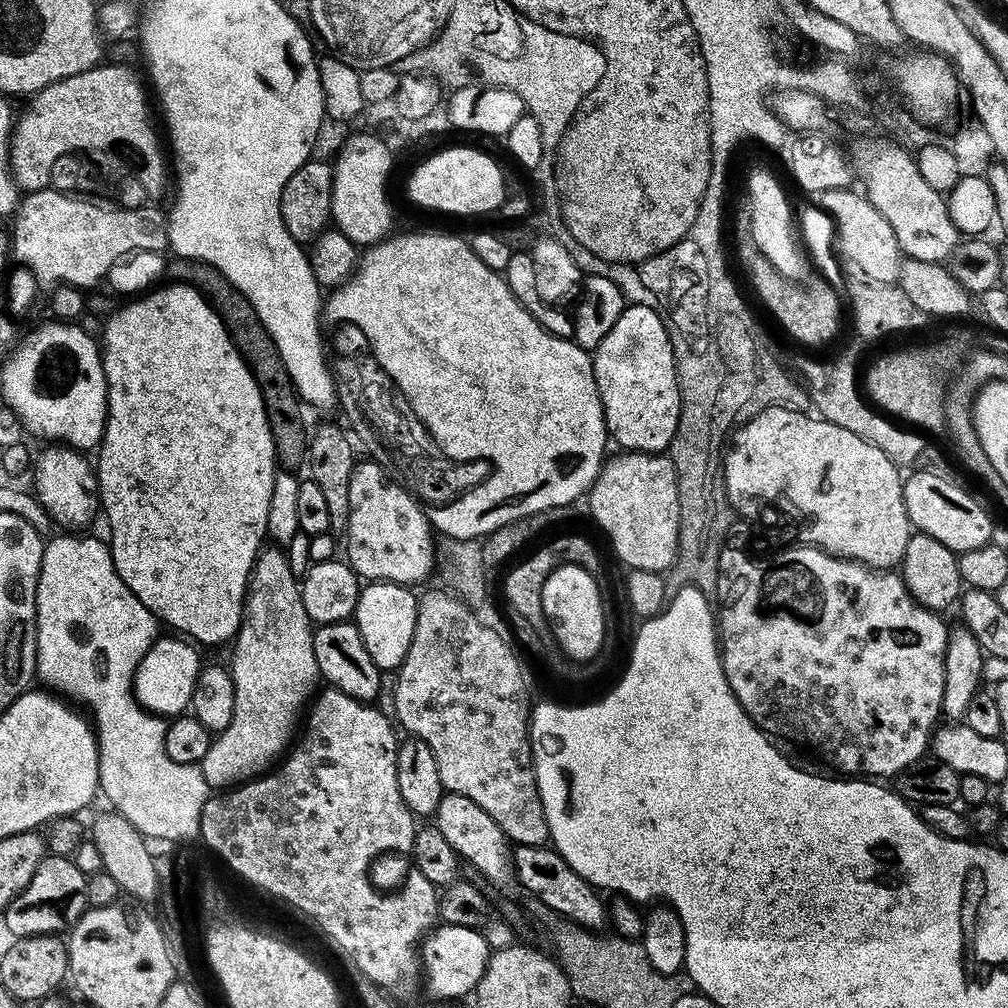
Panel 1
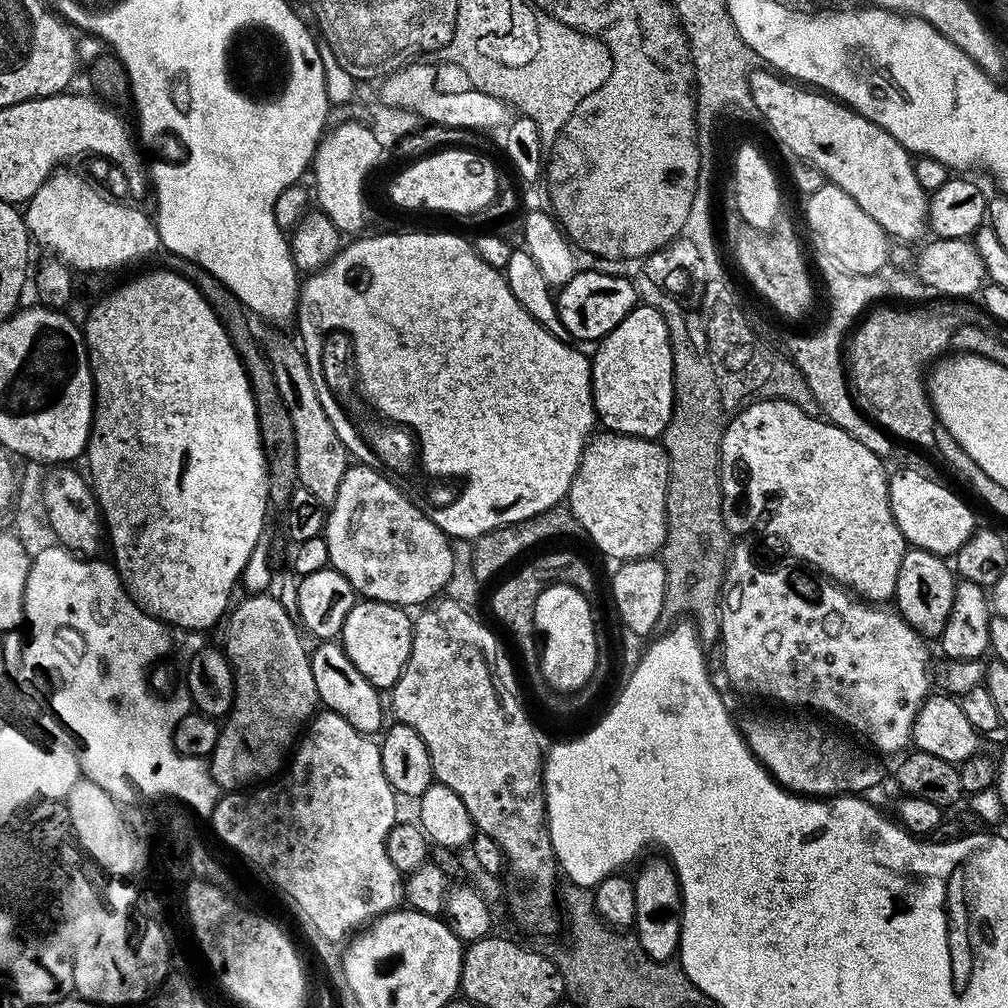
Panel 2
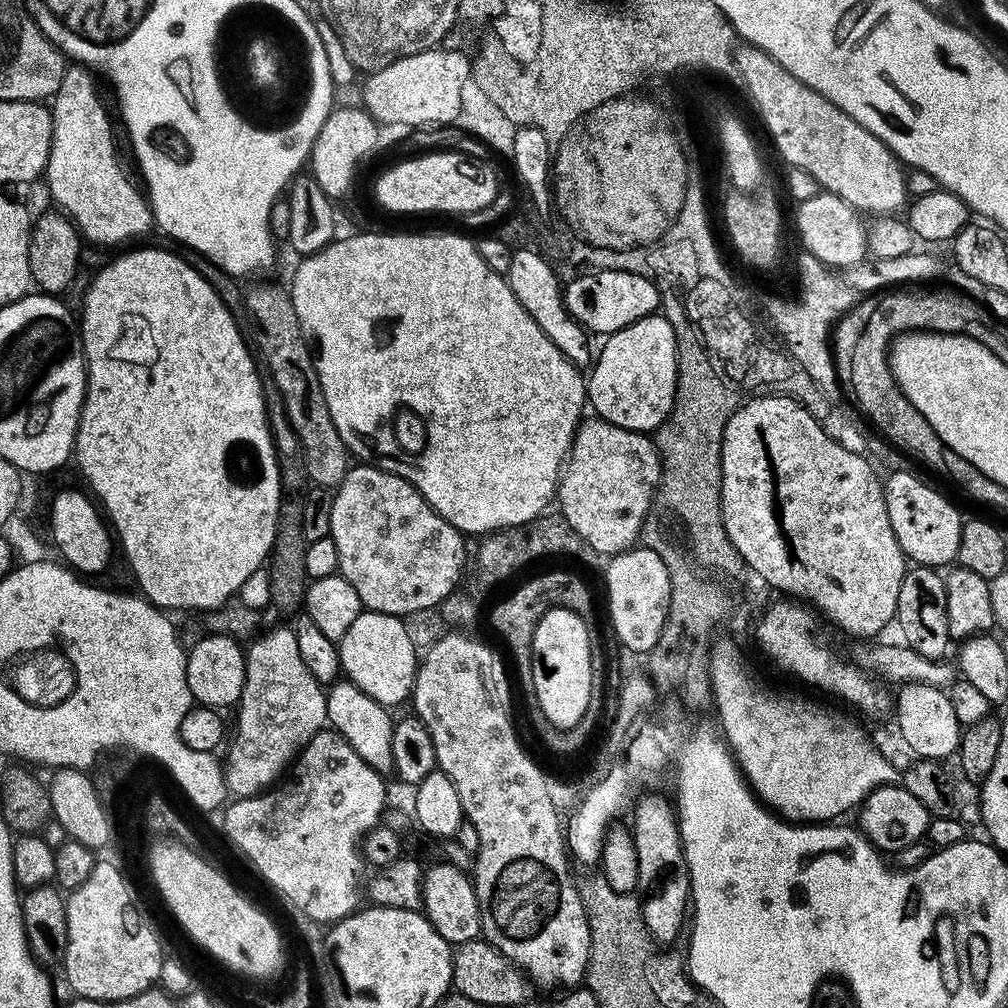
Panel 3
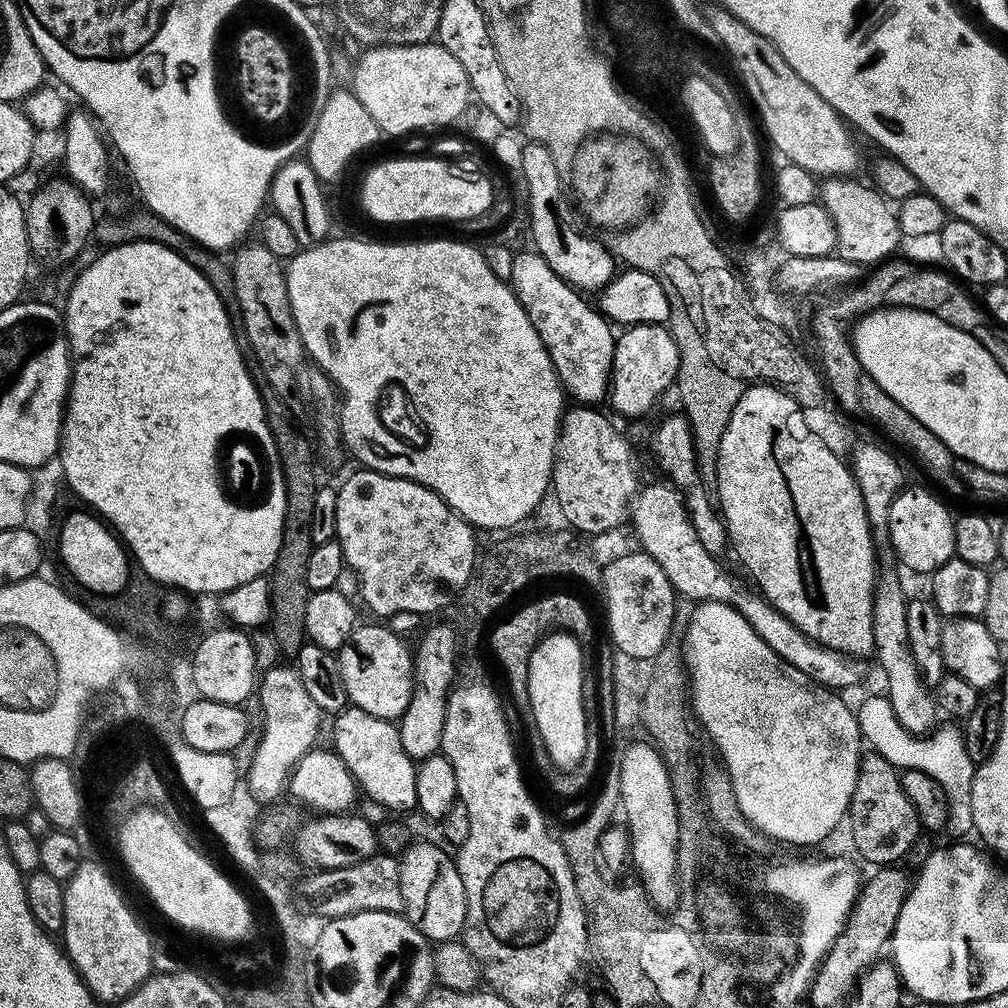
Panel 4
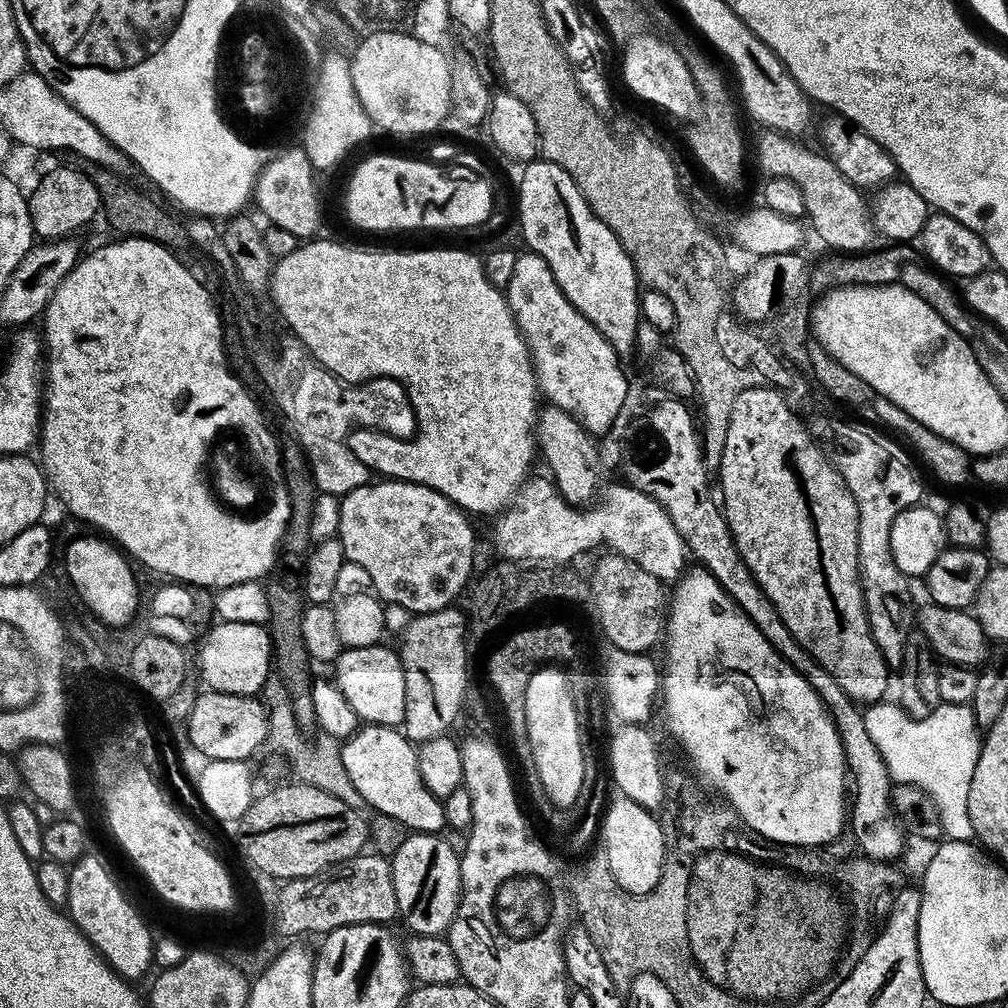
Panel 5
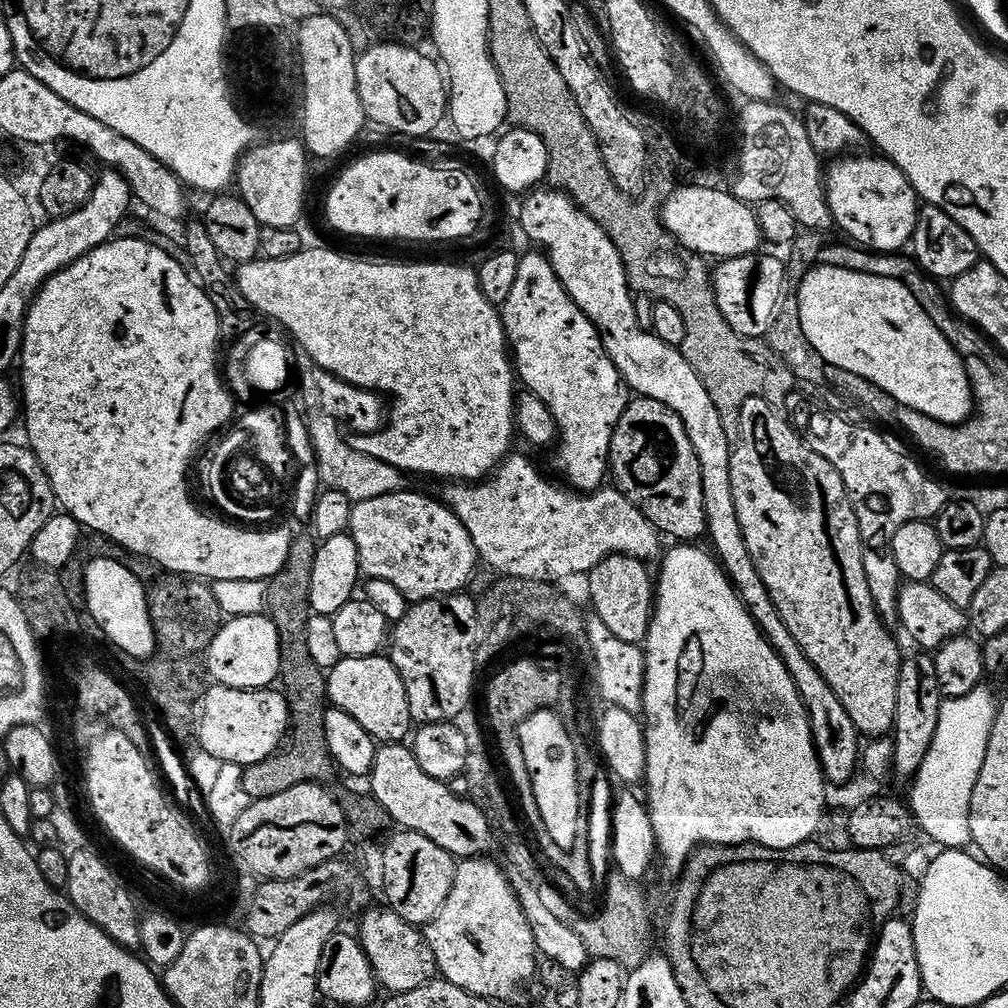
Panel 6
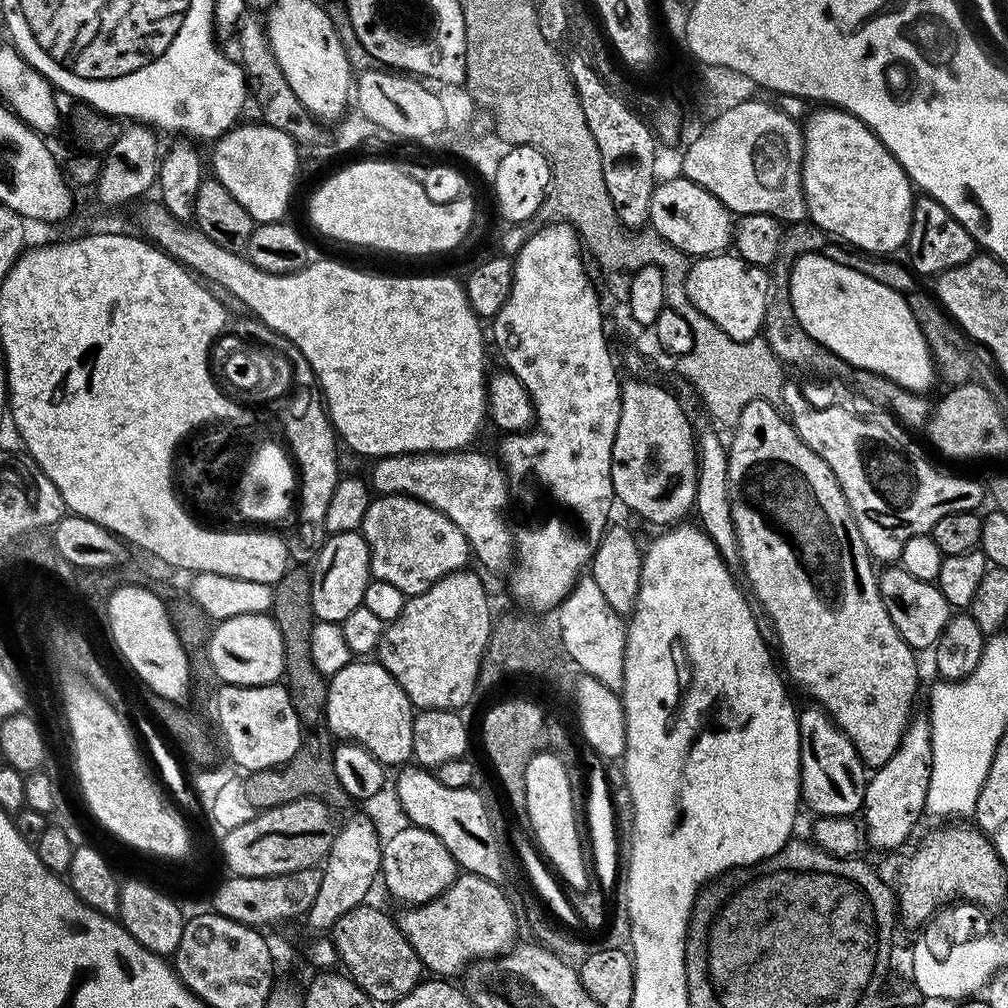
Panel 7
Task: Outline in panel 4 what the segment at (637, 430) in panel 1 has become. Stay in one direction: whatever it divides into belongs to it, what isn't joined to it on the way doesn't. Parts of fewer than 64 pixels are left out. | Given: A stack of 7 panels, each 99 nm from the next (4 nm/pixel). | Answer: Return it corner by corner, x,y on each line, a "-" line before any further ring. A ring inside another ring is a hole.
633,324
616,337
610,401
616,412
624,416
644,416
656,404
656,399
676,382
680,355
676,340
663,324

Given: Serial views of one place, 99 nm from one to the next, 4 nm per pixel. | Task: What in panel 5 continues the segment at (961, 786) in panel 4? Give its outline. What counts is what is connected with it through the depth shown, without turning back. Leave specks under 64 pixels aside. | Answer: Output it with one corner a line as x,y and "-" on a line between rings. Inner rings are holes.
942,702
934,714
915,720
899,703
888,703
871,705
864,712
864,721
870,739
874,746
878,746
878,754
882,754
886,762
890,778
897,784
918,786
934,798
947,839
971,841
974,826
970,826
968,795
970,778
974,778
974,766
978,766
982,743
976,715
969,705

